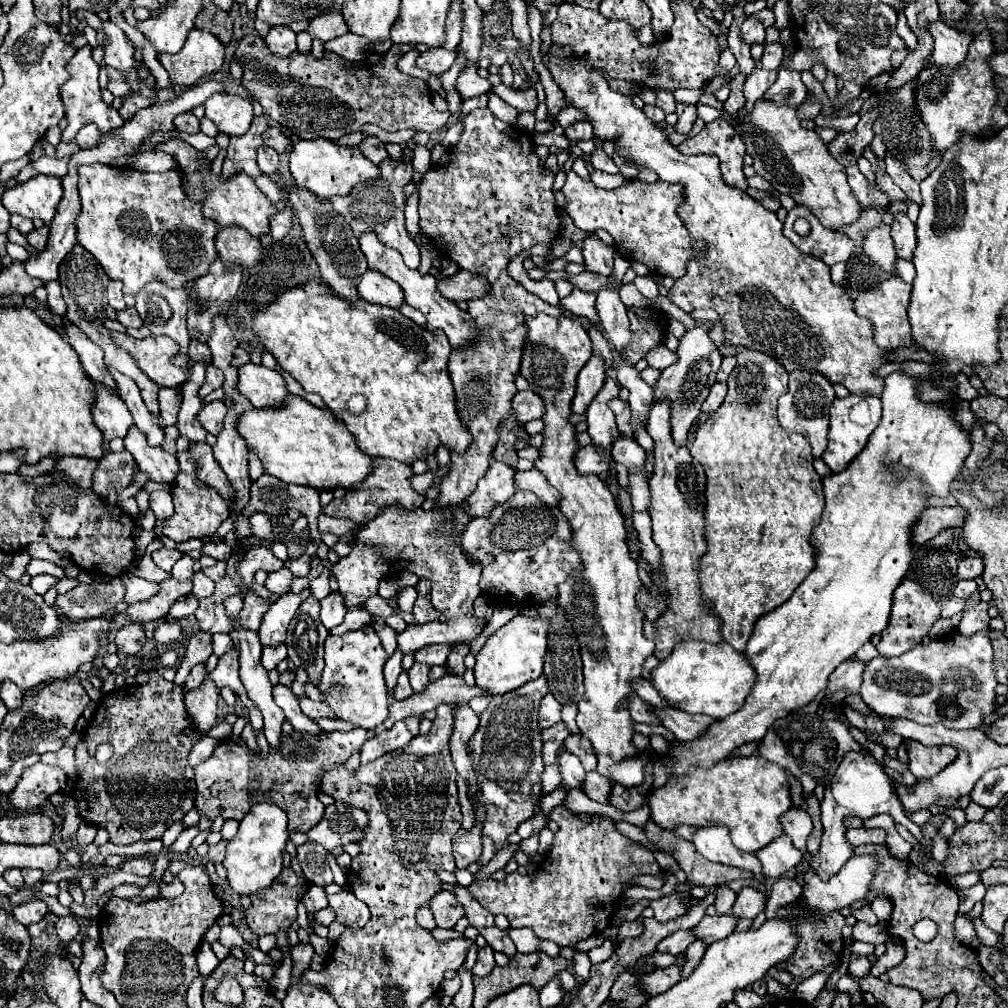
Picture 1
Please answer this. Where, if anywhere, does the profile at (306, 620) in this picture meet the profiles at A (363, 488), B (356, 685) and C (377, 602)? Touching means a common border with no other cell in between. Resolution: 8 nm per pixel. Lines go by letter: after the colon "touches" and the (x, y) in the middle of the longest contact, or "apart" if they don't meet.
A: apart
B: touches (323, 659)
C: apart

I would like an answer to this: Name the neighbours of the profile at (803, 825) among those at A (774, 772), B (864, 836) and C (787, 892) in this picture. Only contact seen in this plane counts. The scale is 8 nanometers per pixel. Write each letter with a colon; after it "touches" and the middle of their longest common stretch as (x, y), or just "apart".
A: touches (779, 819)
B: apart
C: apart

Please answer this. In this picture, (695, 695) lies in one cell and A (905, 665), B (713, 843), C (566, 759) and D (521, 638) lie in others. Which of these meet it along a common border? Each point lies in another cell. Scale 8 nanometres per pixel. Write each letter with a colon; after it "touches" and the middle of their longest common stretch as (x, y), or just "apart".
A: apart
B: apart
C: apart
D: apart

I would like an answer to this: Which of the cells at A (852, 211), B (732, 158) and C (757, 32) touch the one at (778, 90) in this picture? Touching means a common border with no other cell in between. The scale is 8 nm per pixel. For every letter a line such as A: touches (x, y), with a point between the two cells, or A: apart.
A: touches (779, 105)
B: apart
C: apart

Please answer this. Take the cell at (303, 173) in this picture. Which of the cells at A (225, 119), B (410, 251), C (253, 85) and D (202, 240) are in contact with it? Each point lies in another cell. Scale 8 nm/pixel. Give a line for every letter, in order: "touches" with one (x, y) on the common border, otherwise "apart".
A: apart
B: touches (358, 184)
C: touches (315, 138)
D: apart

